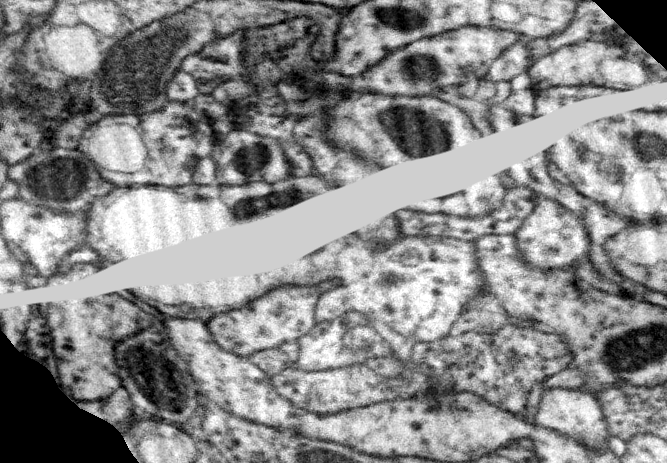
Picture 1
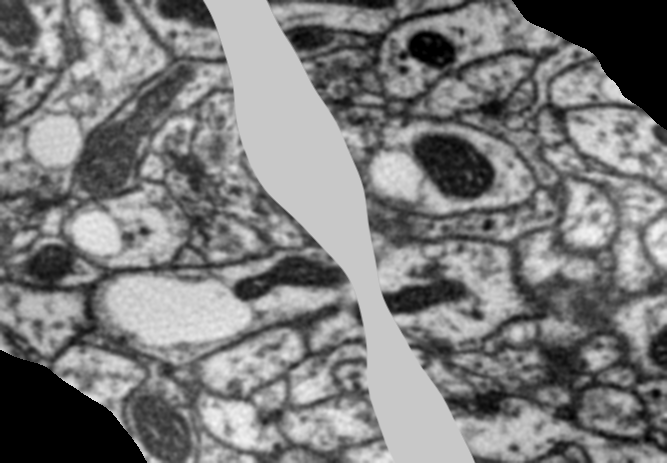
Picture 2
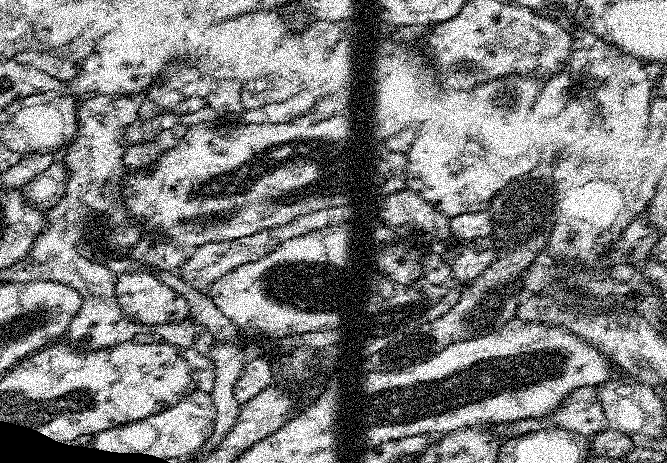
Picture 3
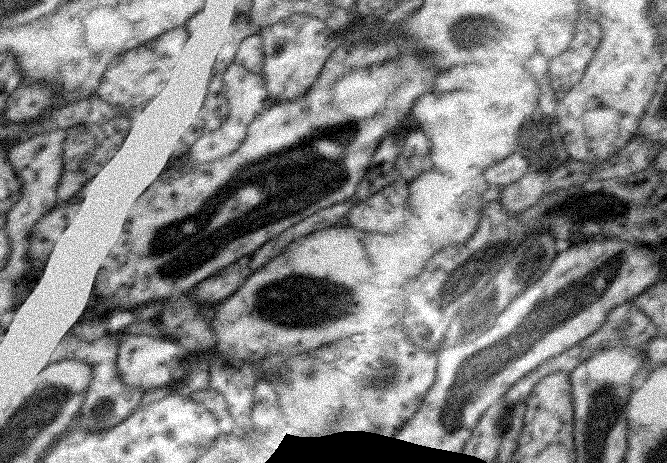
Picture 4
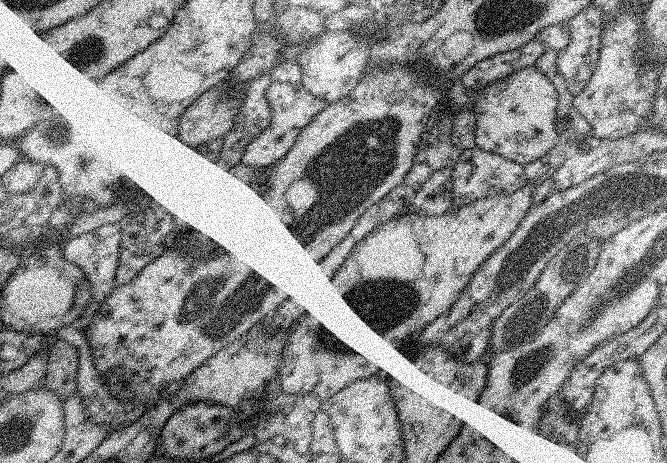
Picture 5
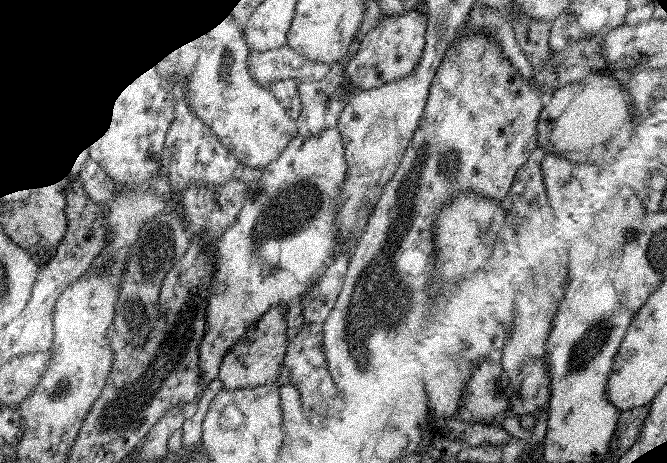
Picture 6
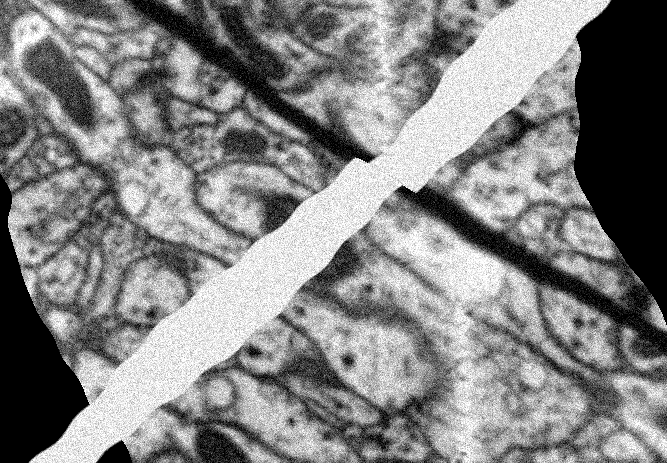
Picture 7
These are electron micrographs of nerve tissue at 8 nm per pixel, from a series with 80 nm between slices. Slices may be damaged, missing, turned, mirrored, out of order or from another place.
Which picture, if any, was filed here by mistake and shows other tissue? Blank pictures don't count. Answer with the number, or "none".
none

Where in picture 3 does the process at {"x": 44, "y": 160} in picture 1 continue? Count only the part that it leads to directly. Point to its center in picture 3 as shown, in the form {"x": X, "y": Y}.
{"x": 507, "y": 101}

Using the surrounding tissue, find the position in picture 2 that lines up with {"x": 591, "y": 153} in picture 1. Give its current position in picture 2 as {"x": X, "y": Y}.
{"x": 619, "y": 145}

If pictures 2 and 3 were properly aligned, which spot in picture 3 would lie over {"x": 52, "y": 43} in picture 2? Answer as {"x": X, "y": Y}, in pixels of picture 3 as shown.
{"x": 642, "y": 282}

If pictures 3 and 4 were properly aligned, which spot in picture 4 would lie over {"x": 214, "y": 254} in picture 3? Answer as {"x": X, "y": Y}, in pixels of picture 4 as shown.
{"x": 195, "y": 292}

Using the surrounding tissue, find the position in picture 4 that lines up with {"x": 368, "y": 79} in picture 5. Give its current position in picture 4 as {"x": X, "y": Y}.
{"x": 330, "y": 75}

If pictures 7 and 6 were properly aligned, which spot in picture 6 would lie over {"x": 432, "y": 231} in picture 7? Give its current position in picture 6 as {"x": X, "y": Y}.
{"x": 339, "y": 205}

